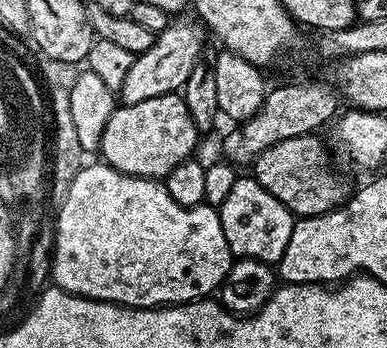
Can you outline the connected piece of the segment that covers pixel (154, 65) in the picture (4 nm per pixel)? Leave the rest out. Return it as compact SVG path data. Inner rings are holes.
M183 19L172 20L155 38L149 51L138 54L129 67L129 75L125 75L125 83L117 90L117 97L122 104L145 103L145 99L157 99L161 95L179 93L191 78L192 71L200 64L199 52L203 49L203 41L199 38L198 24L190 25Z

